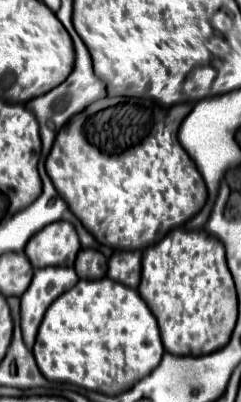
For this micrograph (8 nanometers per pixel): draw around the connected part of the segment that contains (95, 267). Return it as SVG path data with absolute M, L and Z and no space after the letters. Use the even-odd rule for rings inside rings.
M80 250L74 270L78 278L88 278L88 280L98 280L106 276L106 258L98 250Z

